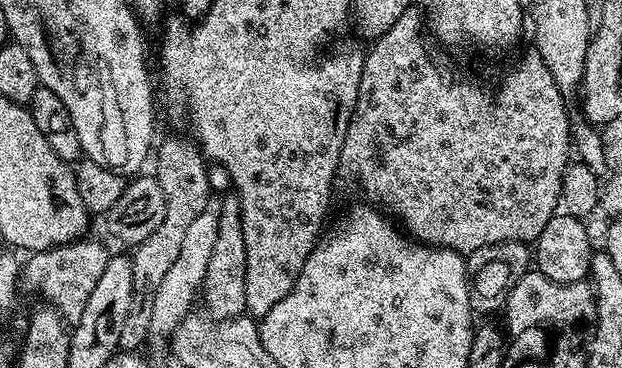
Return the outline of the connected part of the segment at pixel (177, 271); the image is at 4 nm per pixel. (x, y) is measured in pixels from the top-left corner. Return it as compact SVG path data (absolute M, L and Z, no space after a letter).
M207 212L196 216L192 220L184 236L184 241L180 244L180 253L176 255L172 268L168 268L168 273L164 275L164 280L160 283L160 289L156 292L156 300L152 302L152 328L150 329L150 338L165 339L173 335L190 313L190 306L199 297L204 272L208 272L208 259L212 257L212 247L216 241L216 228L218 227L218 215L214 212Z

